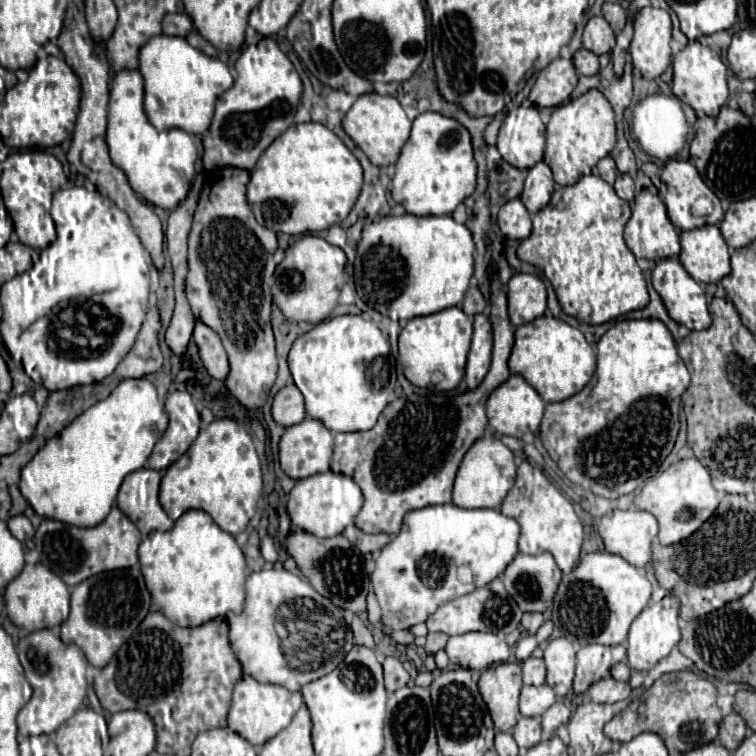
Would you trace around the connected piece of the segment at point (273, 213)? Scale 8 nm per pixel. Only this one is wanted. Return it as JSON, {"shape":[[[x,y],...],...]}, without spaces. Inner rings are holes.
{"shape":[[[302,123],[292,125],[284,135],[276,137],[274,143],[260,155],[256,167],[250,171],[248,183],[248,203],[260,205],[264,215],[264,225],[272,231],[282,231],[288,235],[302,235],[324,231],[334,223],[342,223],[350,209],[354,207],[362,189],[362,167],[350,149],[322,123]]]}

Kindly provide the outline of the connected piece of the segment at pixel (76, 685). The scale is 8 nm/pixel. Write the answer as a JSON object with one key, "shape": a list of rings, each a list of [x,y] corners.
{"shape":[[[50,629],[34,631],[18,643],[18,657],[34,695],[18,715],[18,731],[24,735],[50,735],[68,721],[86,697],[86,657],[76,645],[66,645]]]}

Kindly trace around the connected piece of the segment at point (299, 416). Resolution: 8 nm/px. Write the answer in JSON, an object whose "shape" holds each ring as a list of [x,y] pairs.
{"shape":[[[288,383],[284,389],[276,393],[272,403],[272,417],[282,427],[290,427],[304,421],[306,417],[304,397],[294,383]]]}

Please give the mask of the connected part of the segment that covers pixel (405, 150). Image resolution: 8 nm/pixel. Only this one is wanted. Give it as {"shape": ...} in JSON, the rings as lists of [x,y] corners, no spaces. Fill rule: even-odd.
{"shape":[[[436,111],[420,113],[396,161],[392,199],[412,215],[448,215],[476,189],[476,161],[468,129]]]}

